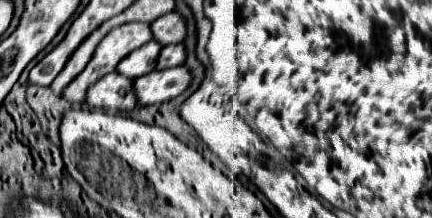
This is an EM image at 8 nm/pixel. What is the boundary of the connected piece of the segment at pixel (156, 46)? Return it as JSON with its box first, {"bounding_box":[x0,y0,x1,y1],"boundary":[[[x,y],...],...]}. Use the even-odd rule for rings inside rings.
{"bounding_box":[118,39,162,79],"boundary":[[[154,39],[148,41],[140,49],[132,51],[128,57],[124,57],[124,61],[120,61],[118,73],[124,77],[130,77],[130,79],[136,79],[140,75],[148,75],[150,71],[156,69],[156,57],[158,57],[160,49],[162,49],[160,43],[156,43]]]}

